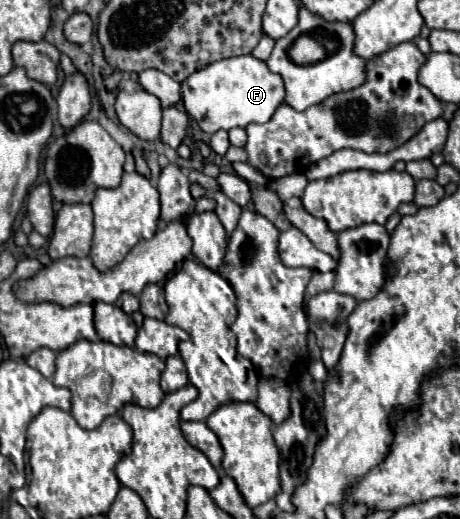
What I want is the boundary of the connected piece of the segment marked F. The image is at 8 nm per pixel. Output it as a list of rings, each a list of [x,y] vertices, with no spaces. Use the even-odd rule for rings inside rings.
[[[252,55],[230,57],[224,61],[210,63],[208,67],[190,75],[182,83],[182,99],[184,99],[186,111],[196,119],[196,123],[204,133],[216,133],[220,129],[228,131],[234,127],[246,127],[250,123],[266,123],[272,117],[272,113],[278,109],[278,105],[284,101],[284,81],[280,75],[272,73],[264,61]]]

